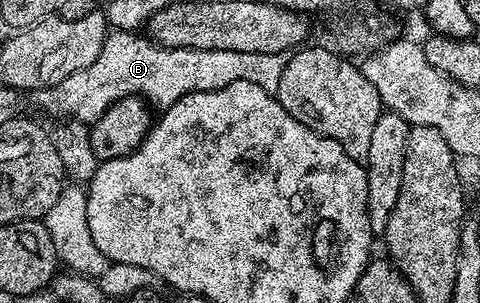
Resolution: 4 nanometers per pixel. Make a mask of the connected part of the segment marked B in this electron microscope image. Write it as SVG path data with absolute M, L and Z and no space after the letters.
M110 31L103 42L103 50L99 50L99 58L91 62L83 70L71 74L71 78L63 78L53 88L43 88L36 93L37 104L46 108L56 118L76 118L79 121L92 122L101 117L107 109L124 96L139 96L150 105L168 106L180 96L203 90L215 90L227 86L231 82L251 82L263 90L276 93L279 78L283 78L283 66L286 57L282 53L243 54L239 50L199 50L198 48L164 48L162 44L154 44L148 35L137 32Z

